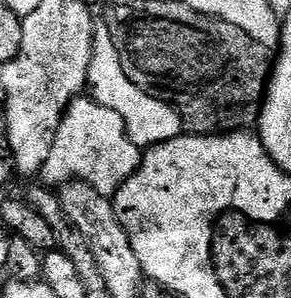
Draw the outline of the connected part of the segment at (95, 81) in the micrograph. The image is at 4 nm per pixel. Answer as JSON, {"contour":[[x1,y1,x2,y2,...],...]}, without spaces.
{"contour":[[105,21,98,22,93,33,93,56,89,66,87,87,91,92,92,99,99,105,103,105,107,109,115,109,115,113,119,113,119,117,123,117,125,128,136,147,148,149,176,139,178,135,182,134,181,114,177,112,177,108,173,106,172,102,165,100,164,103,163,100,156,99,153,93,139,89,139,85,135,85,131,81,131,77,127,77,127,73,119,61,119,49,115,49,115,41,109,32,108,22]]}

